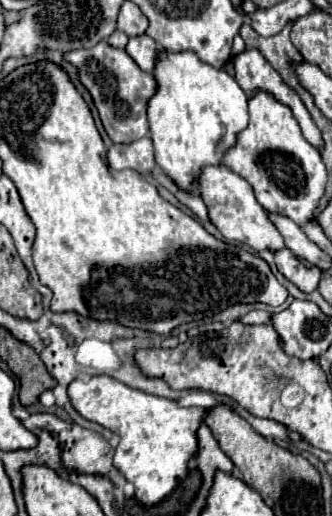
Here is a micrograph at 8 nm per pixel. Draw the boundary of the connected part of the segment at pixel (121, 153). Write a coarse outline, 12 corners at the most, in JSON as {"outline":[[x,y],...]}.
{"outline":[[150,137],[112,145],[112,169],[148,175],[156,169]]}

